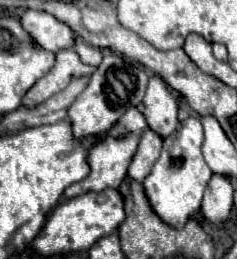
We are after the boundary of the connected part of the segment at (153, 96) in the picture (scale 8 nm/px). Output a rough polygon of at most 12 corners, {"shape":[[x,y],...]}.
{"shape":[[160,76],[142,100],[148,126],[162,138],[178,126],[178,102]]}

